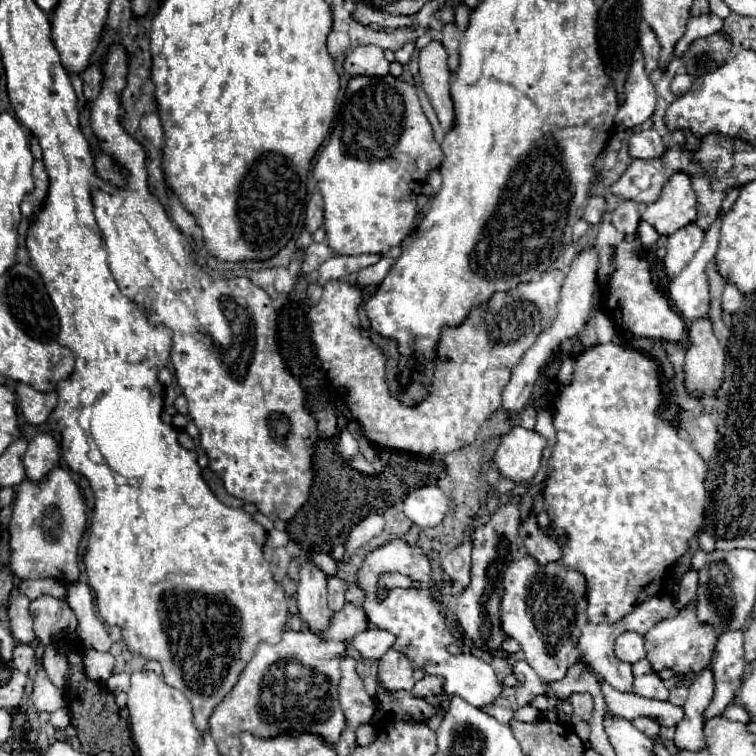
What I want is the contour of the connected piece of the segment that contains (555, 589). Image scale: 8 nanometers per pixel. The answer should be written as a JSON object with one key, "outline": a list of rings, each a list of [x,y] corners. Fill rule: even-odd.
{"outline":[[[523,556],[519,560],[513,560],[505,572],[501,626],[507,636],[515,638],[521,644],[527,664],[539,674],[545,684],[549,680],[561,680],[567,668],[579,658],[575,644],[581,636],[583,626],[587,624],[587,590],[589,588],[585,576],[559,562],[541,566],[535,558]]]}

